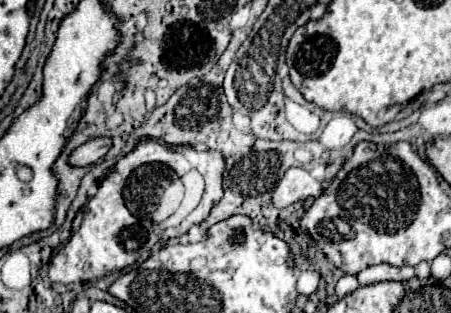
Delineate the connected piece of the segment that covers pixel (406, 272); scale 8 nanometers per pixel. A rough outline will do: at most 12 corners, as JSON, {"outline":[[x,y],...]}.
{"outline":[[368,266],[358,272],[360,286],[406,282],[412,266]]}

